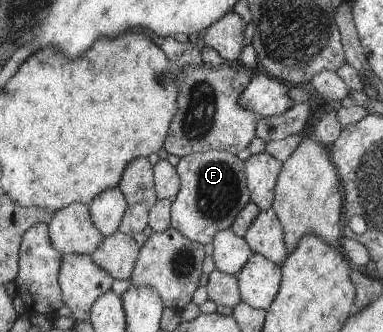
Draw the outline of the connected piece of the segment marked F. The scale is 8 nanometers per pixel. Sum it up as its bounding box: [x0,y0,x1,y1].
[171,150,252,245]

